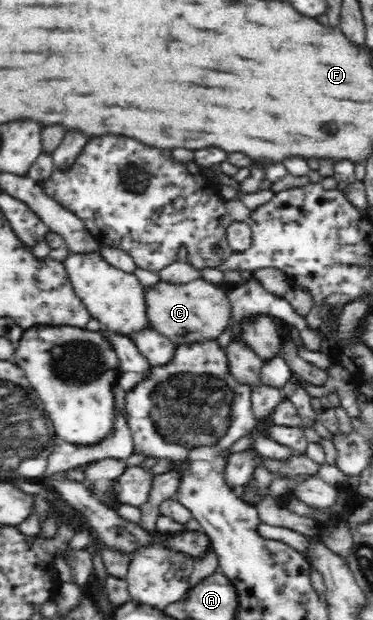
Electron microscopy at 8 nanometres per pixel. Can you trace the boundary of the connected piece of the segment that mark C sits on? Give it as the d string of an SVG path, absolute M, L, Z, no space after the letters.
M159 279L153 285L144 287L143 300L145 300L145 316L148 323L173 345L219 337L226 329L229 315L232 313L225 291L205 279L191 279L187 283Z

